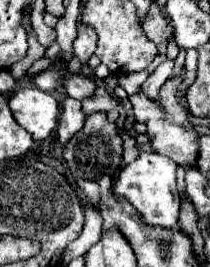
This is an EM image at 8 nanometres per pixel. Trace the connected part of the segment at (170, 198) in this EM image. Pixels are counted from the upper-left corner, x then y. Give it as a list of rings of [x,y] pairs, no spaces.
[[[141,151],[133,163],[123,167],[123,171],[117,177],[113,193],[117,199],[129,201],[139,211],[139,215],[147,225],[175,229],[179,221],[179,205],[181,205],[181,199],[175,187],[175,173],[177,173],[177,165],[173,159],[159,153]]]

